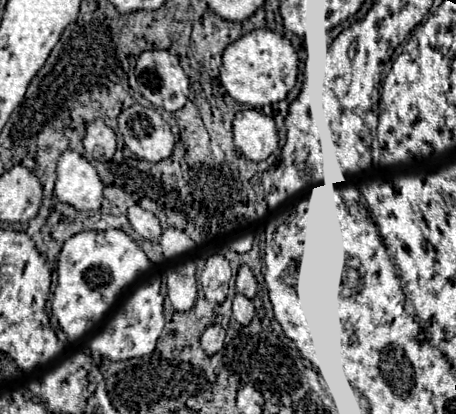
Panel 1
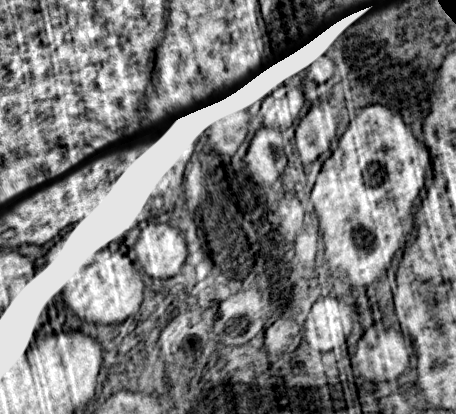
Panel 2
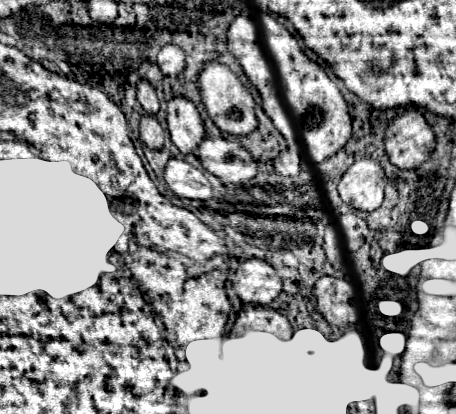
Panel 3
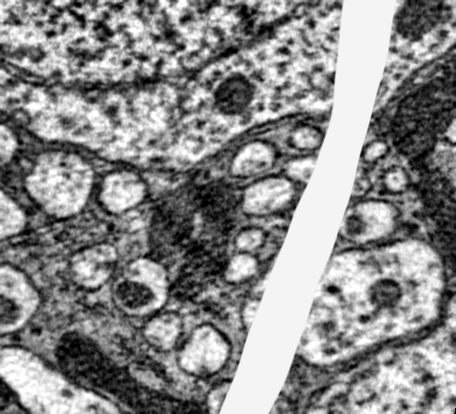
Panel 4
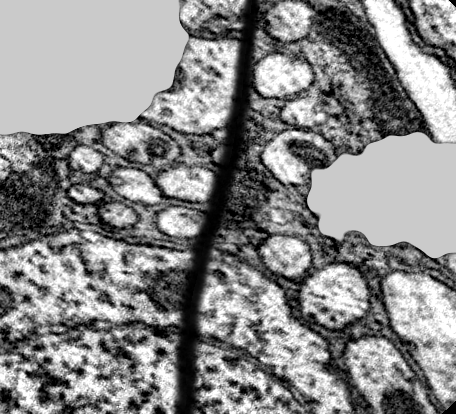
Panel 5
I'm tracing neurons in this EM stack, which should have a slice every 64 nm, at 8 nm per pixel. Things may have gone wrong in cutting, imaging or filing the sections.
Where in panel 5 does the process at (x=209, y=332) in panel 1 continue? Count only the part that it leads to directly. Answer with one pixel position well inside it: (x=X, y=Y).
(x=85, y=159)

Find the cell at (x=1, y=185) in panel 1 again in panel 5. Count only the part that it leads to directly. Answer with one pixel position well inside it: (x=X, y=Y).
(x=290, y=20)

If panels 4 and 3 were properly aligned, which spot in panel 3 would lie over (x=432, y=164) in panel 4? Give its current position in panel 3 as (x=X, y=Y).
(x=143, y=19)

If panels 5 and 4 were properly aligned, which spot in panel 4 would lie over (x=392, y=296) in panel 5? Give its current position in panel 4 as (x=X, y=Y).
(x=14, y=208)

